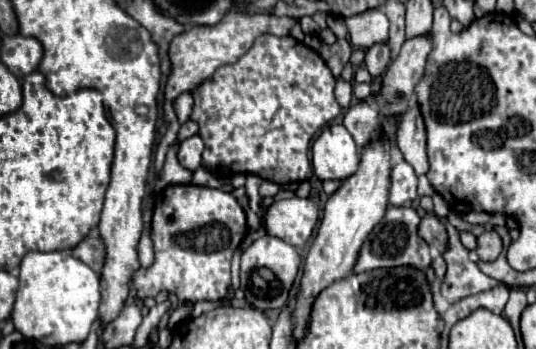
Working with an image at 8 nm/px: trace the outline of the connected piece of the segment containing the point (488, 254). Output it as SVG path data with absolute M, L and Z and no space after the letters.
M485 231L483 235L479 235L477 239L477 255L481 257L481 261L495 261L501 253L503 245L501 245L501 237L497 231Z

